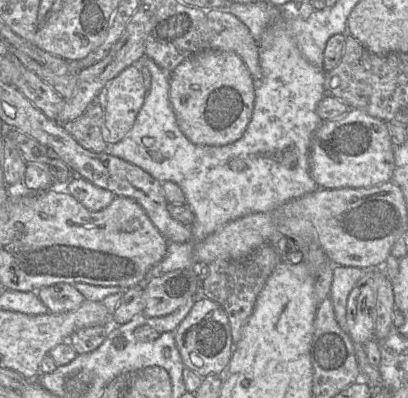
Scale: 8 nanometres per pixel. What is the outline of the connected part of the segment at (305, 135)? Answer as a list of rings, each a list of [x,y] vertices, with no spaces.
[[[280,18],[277,22],[273,23],[266,29],[264,34],[258,39],[258,45],[259,45],[259,64],[261,68],[261,77],[260,79],[254,79],[255,97],[250,122],[246,127],[243,135],[237,141],[223,146],[196,145],[190,142],[185,137],[185,135],[181,132],[177,124],[176,117],[169,100],[169,85],[170,85],[169,74],[163,69],[161,69],[157,64],[155,64],[150,58],[148,58],[145,55],[145,66],[148,68],[148,71],[150,73],[151,83],[146,93],[144,103],[140,108],[130,131],[119,142],[115,144],[107,143],[106,153],[140,167],[141,169],[149,173],[152,177],[154,177],[156,180],[158,180],[160,183],[163,183],[165,181],[172,181],[176,183],[183,191],[186,197],[187,205],[190,207],[191,211],[194,214],[194,222],[190,226],[192,236],[191,240],[182,243],[168,242],[167,250],[164,257],[161,259],[160,262],[158,262],[149,270],[146,276],[146,280],[153,277],[159,277],[170,271],[188,269],[193,267],[200,268],[200,266],[196,264],[194,257],[195,244],[204,240],[208,235],[213,233],[219,227],[225,225],[230,221],[239,219],[249,214],[272,211],[273,209],[283,205],[284,203],[300,198],[306,194],[312,193],[318,188],[318,185],[313,179],[310,171],[310,147],[313,135],[317,130],[317,128],[322,123],[322,120],[317,113],[317,106],[320,100],[325,95],[324,73],[326,71],[324,71],[323,68],[318,68],[312,65],[304,58],[304,56],[302,55],[297,46],[294,37],[287,28],[286,20],[283,18]]]

